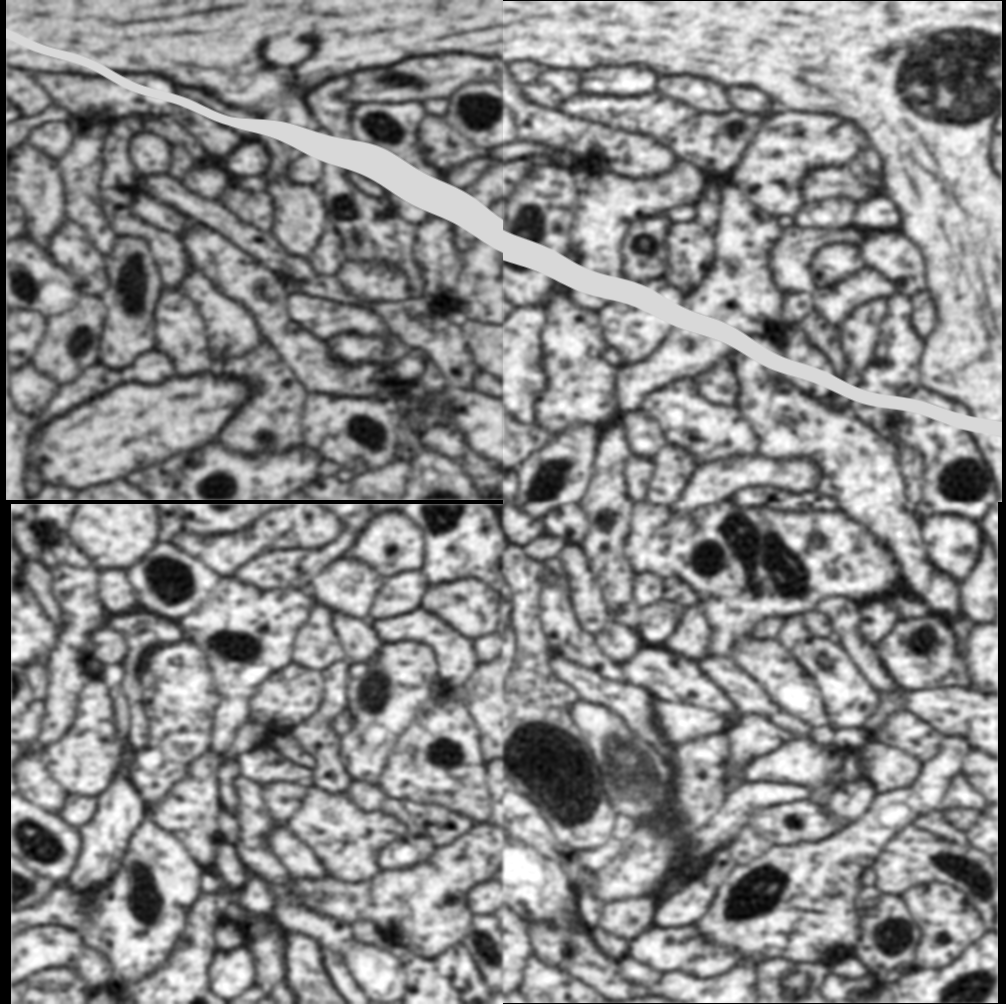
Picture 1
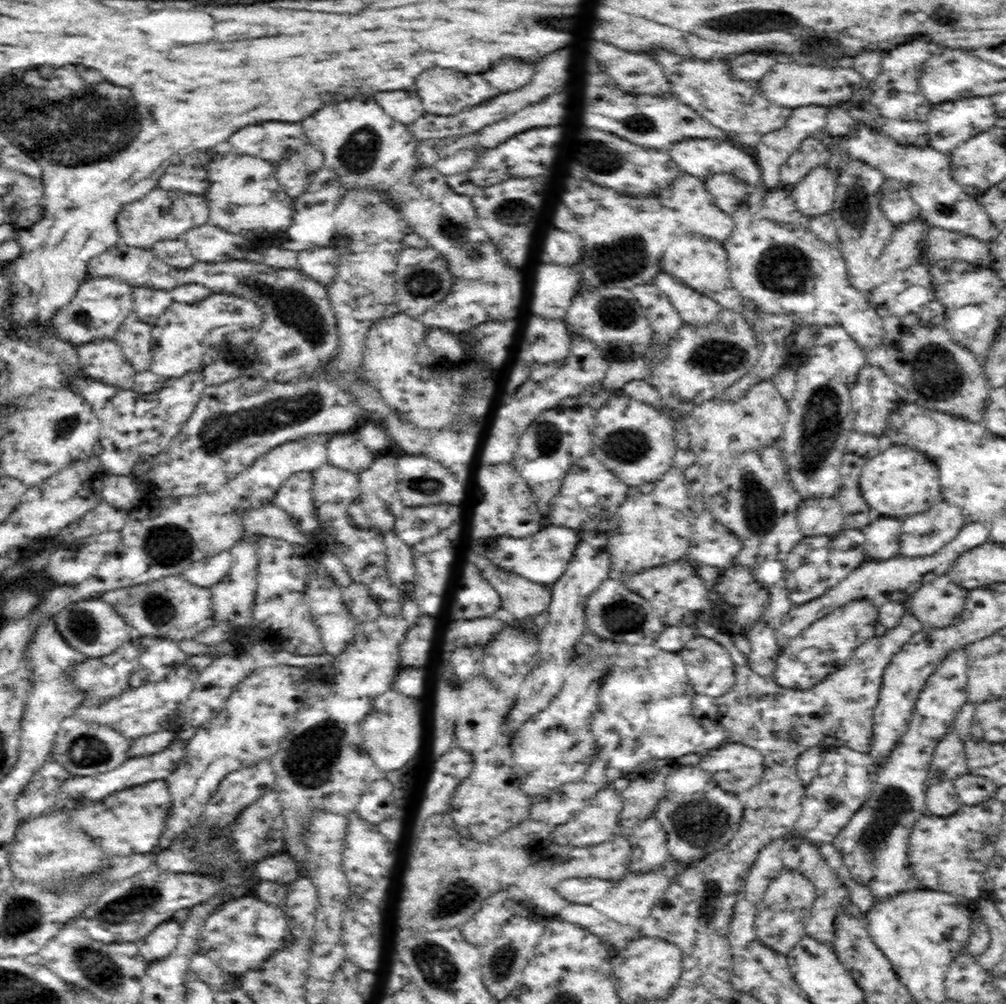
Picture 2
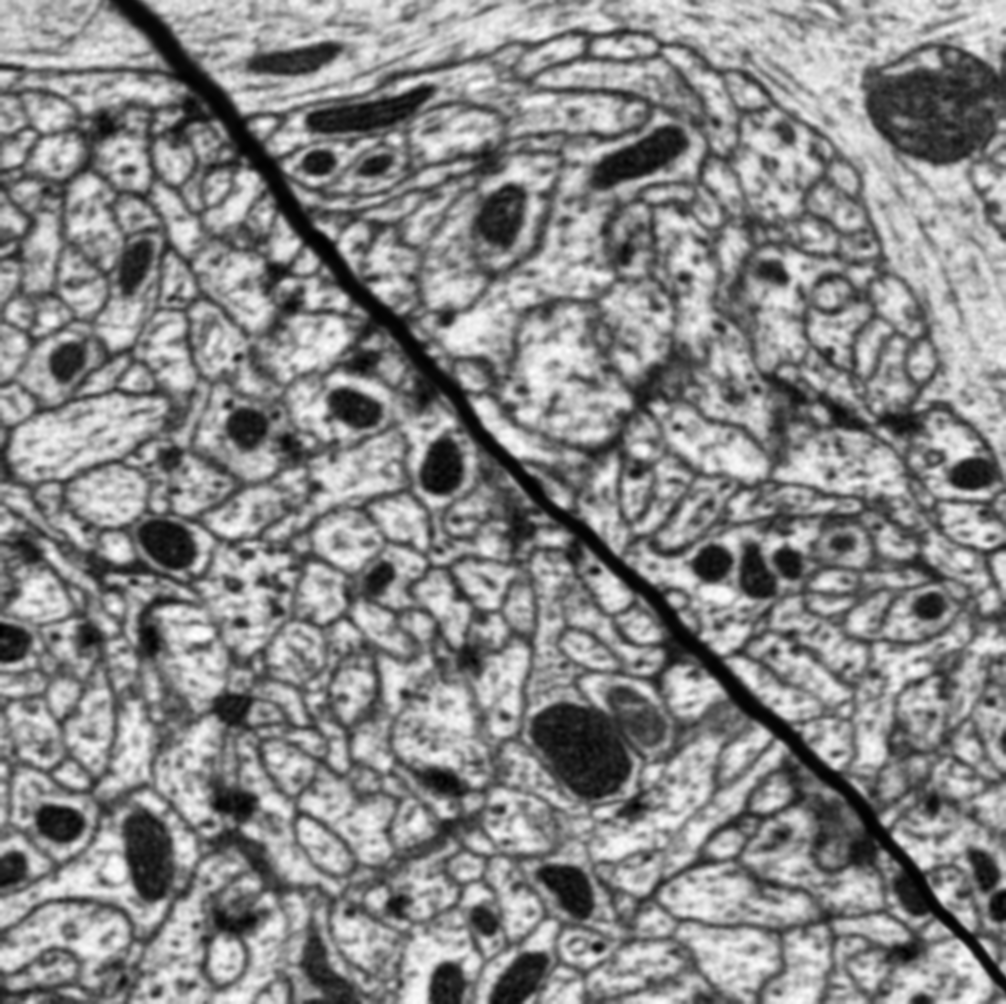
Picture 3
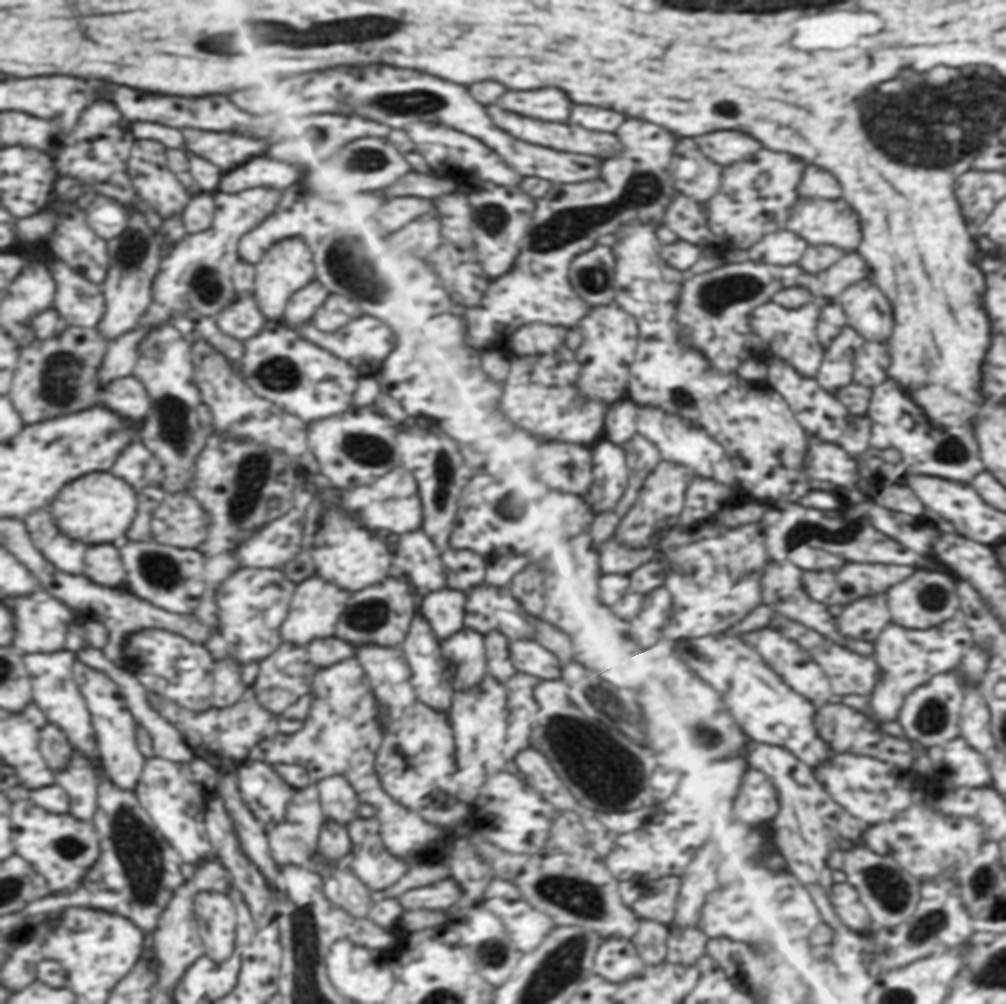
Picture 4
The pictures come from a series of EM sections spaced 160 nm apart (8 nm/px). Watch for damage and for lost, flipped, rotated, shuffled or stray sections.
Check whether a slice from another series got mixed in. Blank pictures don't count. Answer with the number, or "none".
none

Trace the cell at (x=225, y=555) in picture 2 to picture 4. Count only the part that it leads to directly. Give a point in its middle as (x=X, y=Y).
(x=807, y=559)

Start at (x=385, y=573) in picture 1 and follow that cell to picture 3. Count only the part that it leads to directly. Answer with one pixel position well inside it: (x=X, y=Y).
(x=401, y=519)

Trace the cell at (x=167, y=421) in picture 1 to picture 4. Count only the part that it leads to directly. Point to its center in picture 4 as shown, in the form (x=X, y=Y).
(x=23, y=475)

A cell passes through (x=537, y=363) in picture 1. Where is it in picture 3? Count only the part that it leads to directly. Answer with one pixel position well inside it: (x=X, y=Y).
(x=599, y=177)

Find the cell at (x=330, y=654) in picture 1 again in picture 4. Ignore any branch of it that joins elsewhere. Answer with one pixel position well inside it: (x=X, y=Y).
(x=315, y=611)

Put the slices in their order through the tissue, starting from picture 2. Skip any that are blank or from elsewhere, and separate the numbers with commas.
2, 4, 3, 1

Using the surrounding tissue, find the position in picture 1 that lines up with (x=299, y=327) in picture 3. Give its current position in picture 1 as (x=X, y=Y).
(x=314, y=347)

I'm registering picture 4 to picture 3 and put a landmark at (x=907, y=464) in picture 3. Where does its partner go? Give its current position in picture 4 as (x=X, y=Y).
(x=864, y=459)

